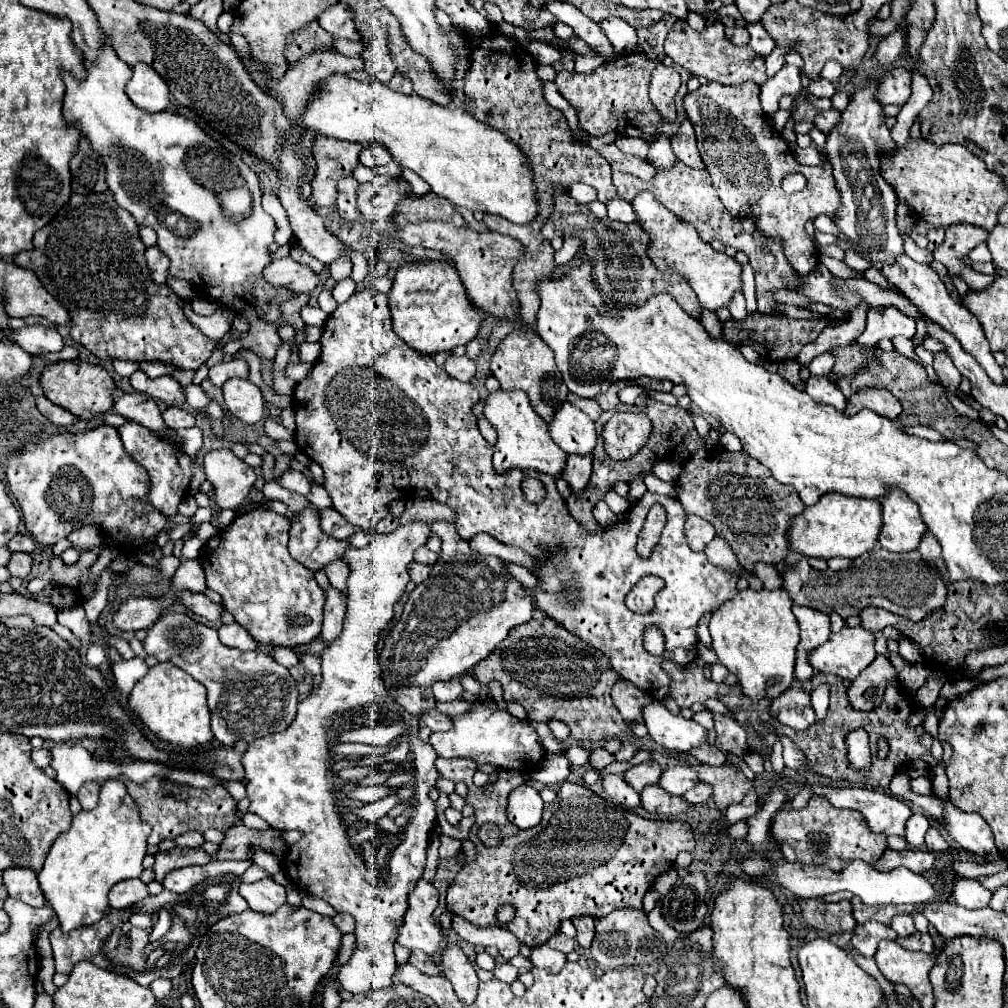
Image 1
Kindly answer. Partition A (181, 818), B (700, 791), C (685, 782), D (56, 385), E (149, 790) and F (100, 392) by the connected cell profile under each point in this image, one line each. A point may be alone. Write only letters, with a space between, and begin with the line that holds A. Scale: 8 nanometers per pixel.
A E
B
C
D F

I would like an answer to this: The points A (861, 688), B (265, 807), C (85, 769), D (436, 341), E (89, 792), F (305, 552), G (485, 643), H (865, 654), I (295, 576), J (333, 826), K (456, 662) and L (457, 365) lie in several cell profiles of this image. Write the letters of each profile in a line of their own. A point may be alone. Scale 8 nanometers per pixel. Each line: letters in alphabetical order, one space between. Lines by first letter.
A
B J
C
D
E
F
G K
H
I
L

